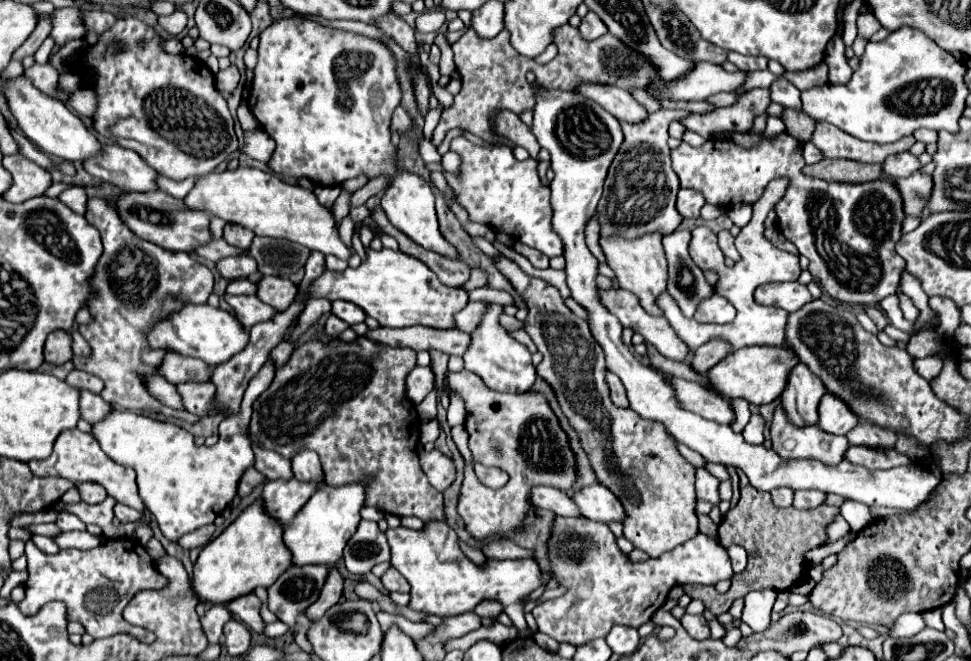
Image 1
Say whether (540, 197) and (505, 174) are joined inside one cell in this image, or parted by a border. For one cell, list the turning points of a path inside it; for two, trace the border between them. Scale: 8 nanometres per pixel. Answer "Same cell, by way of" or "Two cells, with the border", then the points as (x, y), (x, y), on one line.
Same cell, by way of (535, 198), (519, 179)

